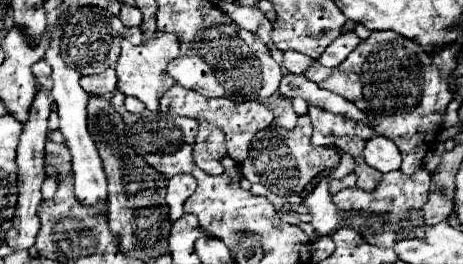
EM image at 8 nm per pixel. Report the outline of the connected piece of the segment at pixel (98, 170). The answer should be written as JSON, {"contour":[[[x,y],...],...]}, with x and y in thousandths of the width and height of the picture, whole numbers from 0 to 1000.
{"contour":[[[136,114],[119,121],[114,159],[106,174],[106,189],[97,197],[97,227],[106,235],[106,250],[114,258],[114,386],[123,402],[123,432],[127,432],[127,500],[140,515],[140,545],[149,561],[153,583],[153,621],[158,621],[158,682],[162,682],[162,742],[175,773],[184,773],[184,788],[201,788],[210,803],[222,803],[231,780],[231,674],[227,674],[227,644],[218,621],[218,598],[210,583],[210,553],[192,515],[188,492],[188,348],[171,326],[171,295],[175,280],[158,258],[145,258],[140,235],[132,227],[127,205],[127,144],[132,144]]]}

